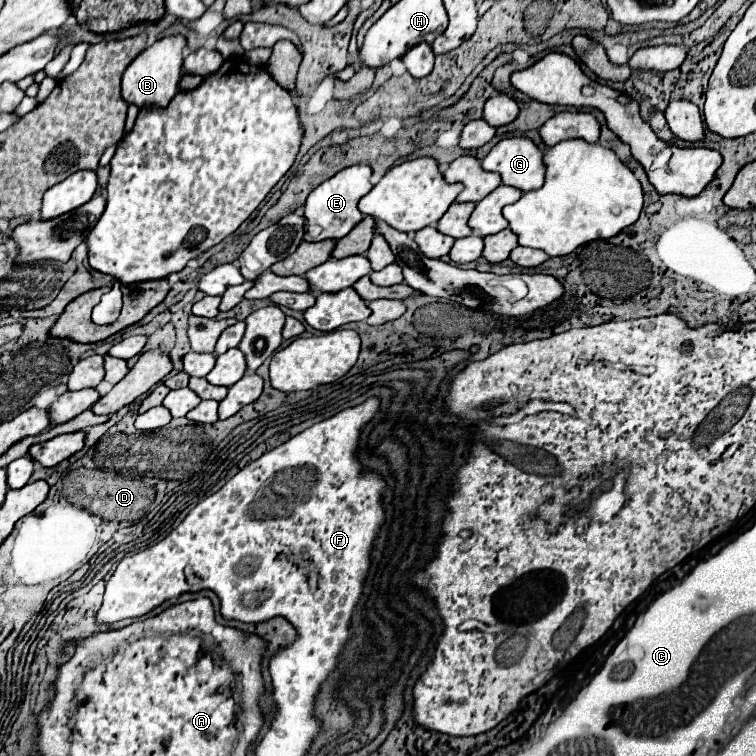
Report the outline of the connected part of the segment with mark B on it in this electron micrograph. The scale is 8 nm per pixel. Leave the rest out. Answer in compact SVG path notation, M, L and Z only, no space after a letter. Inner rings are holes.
M173 36L173 38L163 38L143 50L125 70L123 82L121 82L121 96L127 104L135 104L137 108L151 108L159 106L165 108L171 98L177 94L177 84L181 80L181 64L183 64L183 48L185 48L185 38L183 36Z

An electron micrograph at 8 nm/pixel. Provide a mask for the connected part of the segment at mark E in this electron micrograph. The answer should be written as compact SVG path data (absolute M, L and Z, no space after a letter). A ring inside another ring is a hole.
M351 166L341 170L331 180L319 184L307 198L303 218L305 218L305 242L321 242L321 240L339 240L349 234L359 222L361 212L357 210L357 202L371 190L371 168L369 166Z

